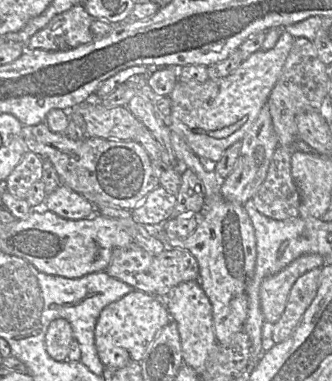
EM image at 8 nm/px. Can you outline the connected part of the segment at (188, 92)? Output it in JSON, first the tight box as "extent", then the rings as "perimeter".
{"extent":[168,31,294,163],"perimeter":[[[283,31],[270,50],[259,50],[250,55],[226,77],[206,82],[177,82],[170,94],[171,114],[168,124],[201,159],[216,163],[224,151],[241,142],[246,132],[266,105],[287,60],[294,38]]]}

